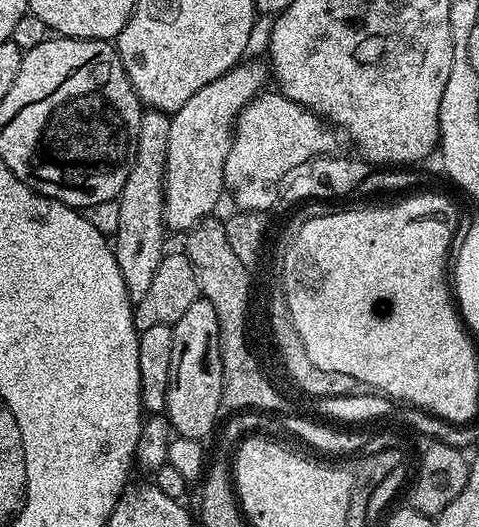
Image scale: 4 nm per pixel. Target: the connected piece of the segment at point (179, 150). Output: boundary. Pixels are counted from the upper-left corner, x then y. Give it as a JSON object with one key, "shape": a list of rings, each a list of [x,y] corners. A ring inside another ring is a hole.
{"shape":[[[258,61],[239,63],[231,71],[226,71],[220,77],[216,77],[216,81],[208,81],[204,89],[199,89],[189,101],[184,101],[184,105],[180,105],[178,111],[170,115],[164,197],[166,198],[166,226],[171,232],[188,233],[213,212],[210,210],[217,205],[218,198],[223,198],[226,186],[224,161],[228,157],[230,141],[234,137],[234,122],[238,120],[238,115],[249,105],[254,96],[263,90],[262,82],[268,79],[267,68],[263,67],[258,64]]]}

